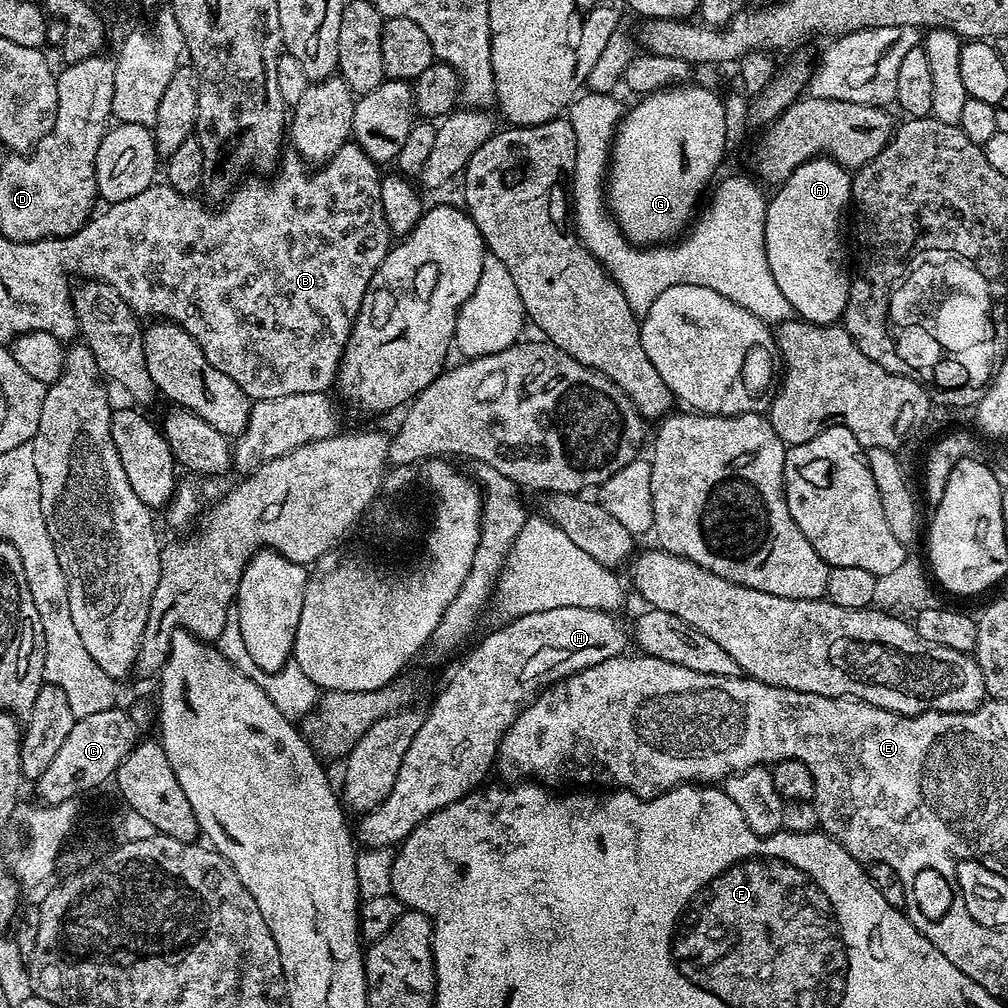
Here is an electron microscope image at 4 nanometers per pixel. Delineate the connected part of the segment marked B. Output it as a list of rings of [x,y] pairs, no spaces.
[[[355,142],[343,144],[327,164],[315,170],[310,170],[309,165],[301,160],[299,155],[291,155],[285,155],[281,159],[278,171],[275,173],[277,176],[273,178],[269,188],[263,188],[260,184],[254,185],[252,189],[240,188],[225,202],[224,208],[218,209],[216,213],[212,213],[200,198],[183,196],[178,190],[174,190],[171,184],[156,182],[142,194],[136,194],[134,198],[128,198],[117,204],[108,204],[101,216],[93,215],[79,232],[67,237],[66,240],[66,244],[76,248],[72,260],[80,267],[84,278],[114,286],[114,290],[122,294],[122,298],[131,306],[137,317],[152,316],[150,318],[172,321],[178,327],[184,328],[186,334],[190,334],[190,338],[198,342],[210,366],[234,378],[234,382],[242,386],[248,399],[253,402],[277,400],[283,396],[307,392],[328,392],[331,384],[333,387],[337,383],[340,359],[344,357],[345,346],[351,341],[356,315],[359,314],[362,302],[372,287],[372,279],[394,248],[394,233],[384,213],[382,198],[384,182],[381,169],[375,160],[371,160],[363,152],[359,144]]]

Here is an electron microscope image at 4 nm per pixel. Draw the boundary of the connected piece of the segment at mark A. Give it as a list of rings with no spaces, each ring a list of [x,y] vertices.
[[[827,158],[809,160],[807,164],[798,166],[790,179],[784,181],[782,187],[777,191],[781,192],[777,194],[776,201],[773,199],[768,205],[765,244],[768,247],[769,260],[772,272],[775,274],[775,281],[778,282],[782,294],[786,294],[793,313],[799,319],[810,324],[835,325],[843,317],[846,306],[848,305],[848,291],[852,289],[853,277],[850,275],[850,272],[848,276],[848,244],[844,241],[844,211],[847,210],[848,203],[854,200],[854,192],[852,196],[852,180],[848,176],[851,176],[849,169],[843,168],[842,165],[836,163],[834,160]]]

